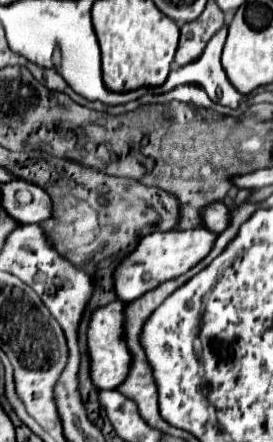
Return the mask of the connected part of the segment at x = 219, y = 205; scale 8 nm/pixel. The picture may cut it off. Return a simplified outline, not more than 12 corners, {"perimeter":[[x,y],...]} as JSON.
{"perimeter":[[211,202],[203,210],[203,226],[223,232],[229,208],[223,202]]}

